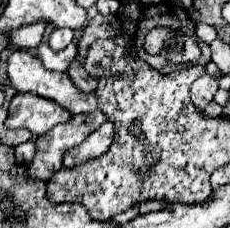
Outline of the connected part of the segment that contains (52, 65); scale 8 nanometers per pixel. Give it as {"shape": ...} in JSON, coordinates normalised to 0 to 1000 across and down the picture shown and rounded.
{"shape":[[[183,184],[165,202],[165,246],[183,263],[183,281],[209,298],[209,307],[252,307],[252,316],[287,316],[304,272],[322,263],[330,246],[330,193],[304,193],[287,202],[278,219],[261,228],[235,228],[200,184]]]}

